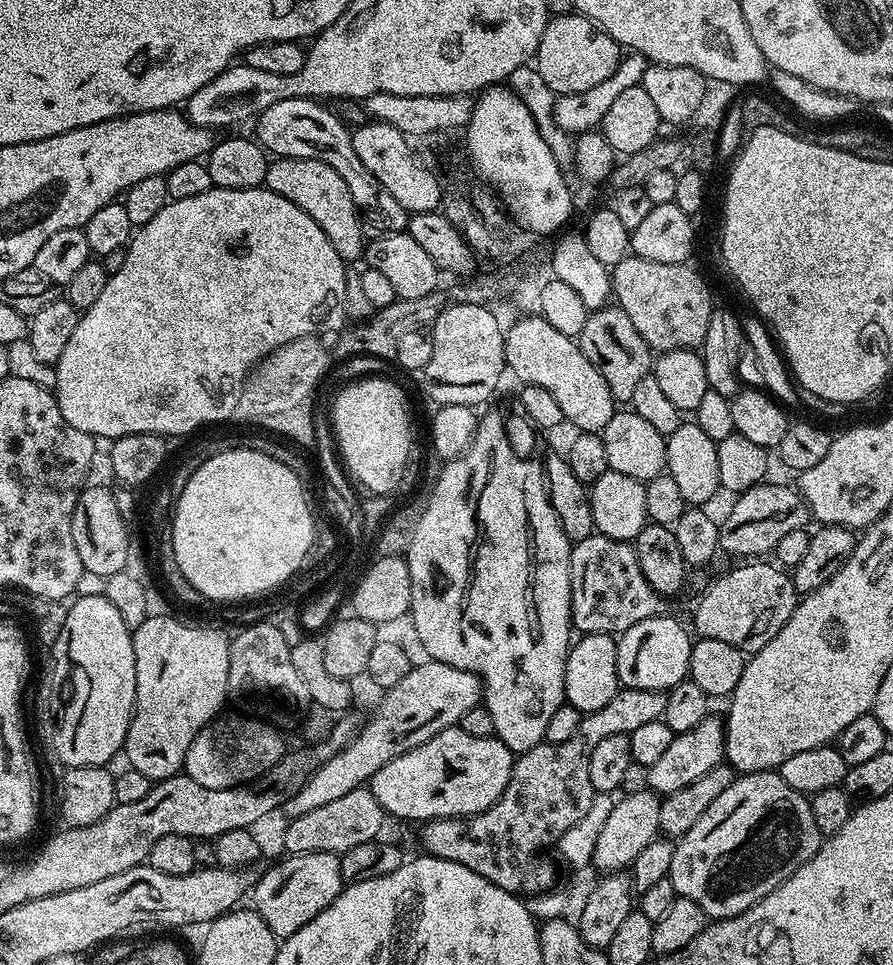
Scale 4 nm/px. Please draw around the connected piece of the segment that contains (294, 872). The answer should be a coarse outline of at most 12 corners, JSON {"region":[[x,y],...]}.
{"region":[[303,852],[250,892],[277,938],[318,918],[346,886],[335,852]]}

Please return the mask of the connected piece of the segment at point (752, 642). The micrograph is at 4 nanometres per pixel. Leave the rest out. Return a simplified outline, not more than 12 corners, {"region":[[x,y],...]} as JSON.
{"region":[[769,562],[724,572],[696,604],[696,632],[762,650],[798,603]]}

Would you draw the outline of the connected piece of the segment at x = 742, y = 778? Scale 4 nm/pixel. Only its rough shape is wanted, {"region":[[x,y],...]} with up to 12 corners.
{"region":[[737,775],[675,841],[668,879],[712,920],[819,850],[809,797]]}

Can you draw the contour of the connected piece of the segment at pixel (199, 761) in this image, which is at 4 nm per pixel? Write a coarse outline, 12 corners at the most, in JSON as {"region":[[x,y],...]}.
{"region":[[217,719],[190,742],[182,772],[229,788],[284,755],[271,723]]}

